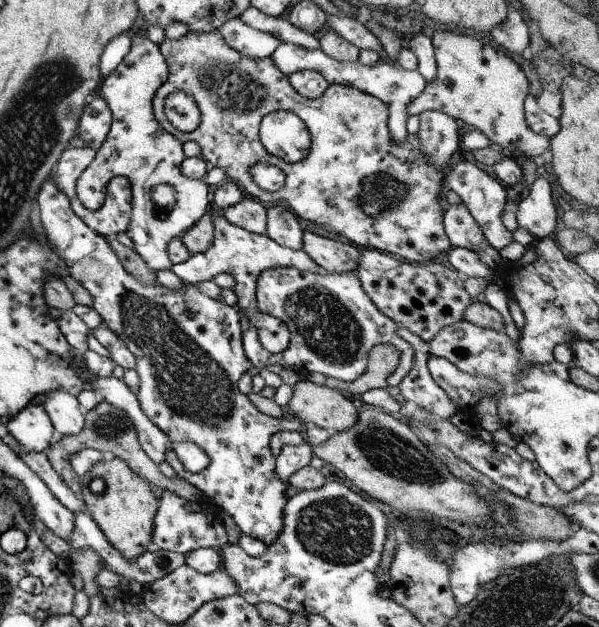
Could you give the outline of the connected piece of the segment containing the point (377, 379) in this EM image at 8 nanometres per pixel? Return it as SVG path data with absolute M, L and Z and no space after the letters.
M378 344L369 351L365 372L355 380L340 381L319 373L309 373L305 377L316 385L325 385L357 397L371 389L387 388L386 378L396 369L399 359L400 354L393 345Z

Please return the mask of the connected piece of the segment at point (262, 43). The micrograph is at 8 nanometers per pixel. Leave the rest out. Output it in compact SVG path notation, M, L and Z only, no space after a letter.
M239 17L226 20L218 26L219 34L227 46L247 58L262 59L277 48L280 40L273 33L259 32L244 25Z

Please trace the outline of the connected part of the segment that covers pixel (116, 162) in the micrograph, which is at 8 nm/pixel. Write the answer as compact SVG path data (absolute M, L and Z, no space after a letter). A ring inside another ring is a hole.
M144 34L131 38L127 54L101 82L100 97L112 116L107 136L75 185L79 202L91 210L97 200L105 196L109 181L115 177L129 181L132 211L124 233L134 242L133 250L155 273L171 268L166 251L168 242L179 237L211 210L212 189L203 178L192 179L181 174L180 162L185 158L182 142L159 126L152 111L153 95L167 77L168 68L158 46ZM157 184L169 184L173 188L173 206L158 206L151 200L151 192Z

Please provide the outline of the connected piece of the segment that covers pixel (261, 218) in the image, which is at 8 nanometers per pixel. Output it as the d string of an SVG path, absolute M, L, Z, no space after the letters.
M244 196L239 202L233 206L225 207L222 211L225 220L232 225L255 234L265 235L266 209L267 206L257 199Z

